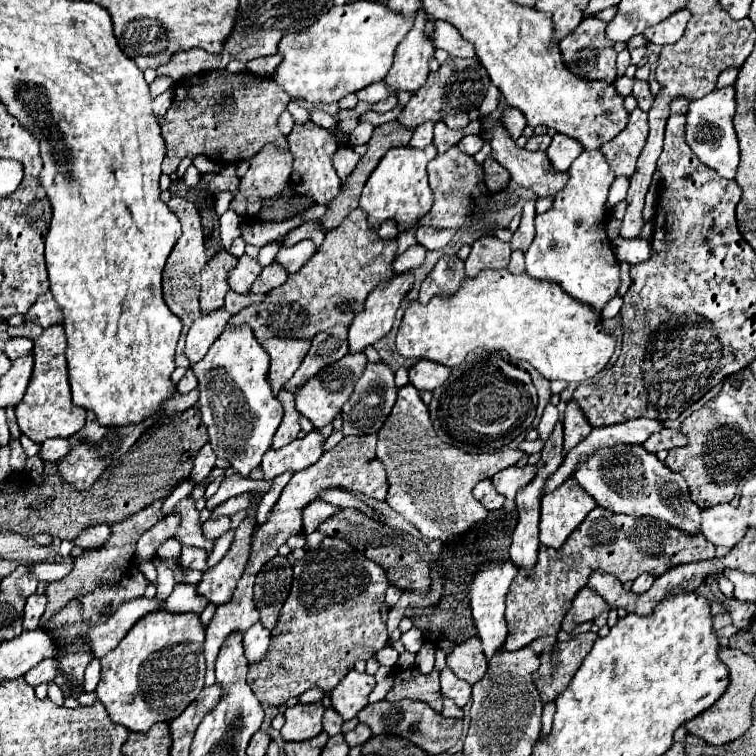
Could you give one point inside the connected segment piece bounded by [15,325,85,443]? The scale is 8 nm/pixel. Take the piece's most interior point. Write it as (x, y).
(46, 410)

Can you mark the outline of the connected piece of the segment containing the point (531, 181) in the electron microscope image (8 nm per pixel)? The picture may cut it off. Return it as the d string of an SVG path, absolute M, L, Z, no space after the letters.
M501 123L493 127L493 131L485 131L489 143L491 143L491 155L493 159L503 165L513 181L521 187L529 187L535 191L537 197L555 195L559 189L563 189L567 181L567 173L557 173L551 163L547 161L545 153L531 153L527 149L517 149L515 141L501 129Z

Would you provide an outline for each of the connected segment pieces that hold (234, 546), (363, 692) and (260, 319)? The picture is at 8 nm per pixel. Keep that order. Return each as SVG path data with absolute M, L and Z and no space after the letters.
M251 499L251 505L245 511L247 511L247 517L235 529L235 537L233 537L229 551L215 567L203 573L203 579L197 585L197 591L209 597L209 601L215 605L223 605L225 601L233 597L233 591L249 561L251 535L255 529L255 515L257 515L257 501Z
M351 671L347 673L347 677L343 677L339 681L339 685L331 691L331 703L333 709L347 721L353 719L365 705L367 705L367 697L375 687L375 677L369 673L359 673L359 671Z
M357 207L357 209L353 209L349 213L349 217L339 227L331 229L325 235L323 245L319 247L315 257L309 259L301 267L301 271L291 273L289 279L281 287L265 293L265 299L261 303L253 303L253 305L241 309L237 315L231 317L231 323L233 325L247 323L253 329L253 333L255 333L259 343L263 343L269 337L311 339L311 337L315 337L315 333L327 331L329 327L335 327L335 325L341 325L341 323L349 325L353 321L353 317L363 309L365 299L375 289L375 285L379 285L381 281L387 281L387 279L393 277L391 263L393 263L395 251L397 251L397 241L395 239L385 239L385 241L379 239L377 233L369 227L367 213Z

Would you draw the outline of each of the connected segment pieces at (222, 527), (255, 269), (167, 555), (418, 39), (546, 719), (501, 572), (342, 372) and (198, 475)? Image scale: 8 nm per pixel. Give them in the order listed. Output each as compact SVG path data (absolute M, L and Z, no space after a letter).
M229 516L209 518L203 525L203 534L210 539L217 539L230 529L231 519Z
M247 255L239 257L239 263L237 267L229 273L229 285L235 293L241 293L241 295L249 295L251 293L251 285L253 281L259 277L261 273L261 265L257 259L251 259Z
M175 538L168 539L157 550L157 556L162 560L179 557L180 553L181 553L181 544Z
M423 9L417 11L413 29L407 33L407 37L399 43L395 51L395 61L391 71L387 73L385 81L395 91L411 91L415 93L429 75L429 59L433 57L433 41L427 35L427 23L429 17L423 13Z
M549 701L549 703L545 703L545 707L543 707L543 733L541 733L541 735L549 733L549 729L551 729L551 721L553 721L553 715L555 715L555 703Z
M507 561L507 563L499 563L499 565L485 565L481 567L481 571L477 573L477 577L473 579L471 587L469 587L469 605L473 611L473 621L483 645L483 653L487 659L493 659L495 653L499 653L503 649L505 637L507 637L507 623L505 623L505 595L507 589L513 581L513 577L517 575L517 567Z
M355 353L355 355L345 355L335 363L329 363L325 369L321 369L321 373L317 377L311 377L295 395L295 407L301 415L305 415L313 427L323 429L325 425L333 423L335 417L341 413L341 407L351 399L353 387L357 383L357 379L363 375L367 365L367 357L365 353Z
M207 443L197 453L194 460L193 471L190 478L198 484L203 481L215 467L215 461L217 459L211 445Z

